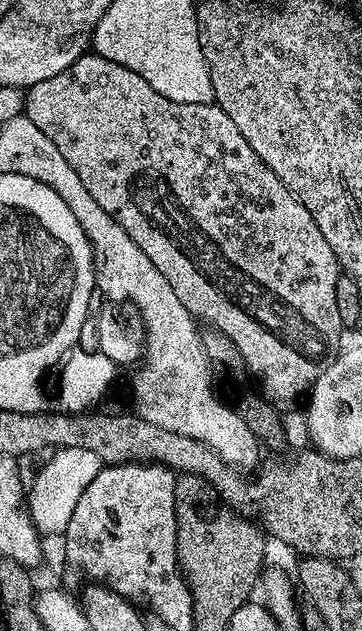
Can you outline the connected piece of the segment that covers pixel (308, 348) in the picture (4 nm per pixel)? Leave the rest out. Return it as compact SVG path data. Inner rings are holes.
M84 52L79 59L65 72L57 72L57 76L49 76L49 80L41 80L41 84L33 84L25 90L25 113L53 144L57 144L57 152L69 160L73 172L81 176L81 184L85 184L89 196L105 208L129 232L133 244L153 260L153 268L169 280L169 288L177 292L177 300L185 304L185 308L200 323L208 322L207 326L214 328L232 341L244 360L246 369L259 381L258 389L267 402L280 412L286 412L299 397L306 395L314 386L317 376L329 368L329 364L340 353L339 341L343 338L345 327L341 320L341 312L337 312L337 280L341 276L341 267L333 248L329 248L329 240L321 236L321 228L317 228L317 220L281 184L278 176L263 163L261 156L249 148L249 140L241 136L237 124L229 120L229 116L222 108L214 104L177 104L161 92L149 88L149 80L137 76L129 68L121 64L113 64L113 60L105 60L101 55L94 52Z

